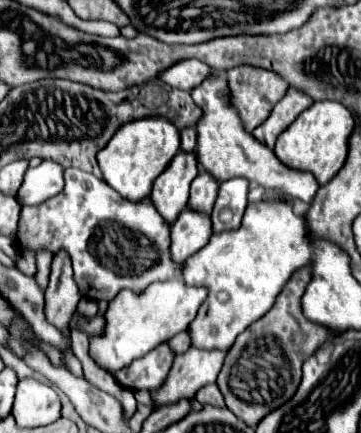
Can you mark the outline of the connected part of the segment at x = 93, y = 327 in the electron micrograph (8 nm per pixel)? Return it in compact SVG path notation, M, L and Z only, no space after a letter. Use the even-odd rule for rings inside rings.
M75 312L73 318L71 318L71 322L69 322L69 328L71 330L77 328L77 330L85 332L89 338L95 338L95 336L99 336L99 334L105 332L105 320L103 320L101 314L95 314L93 318L83 318L79 312Z

